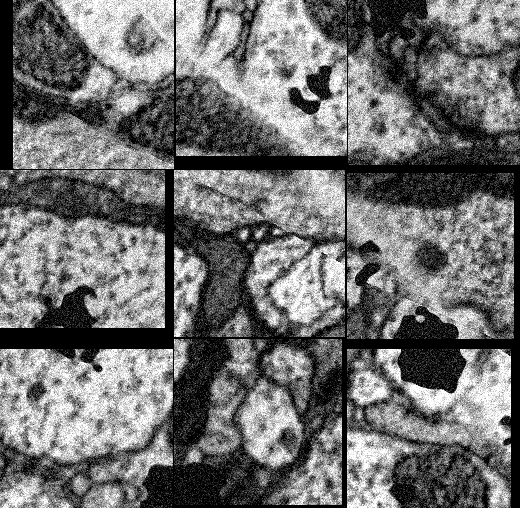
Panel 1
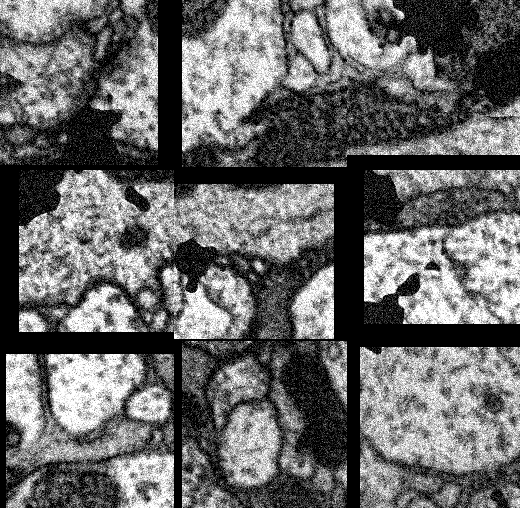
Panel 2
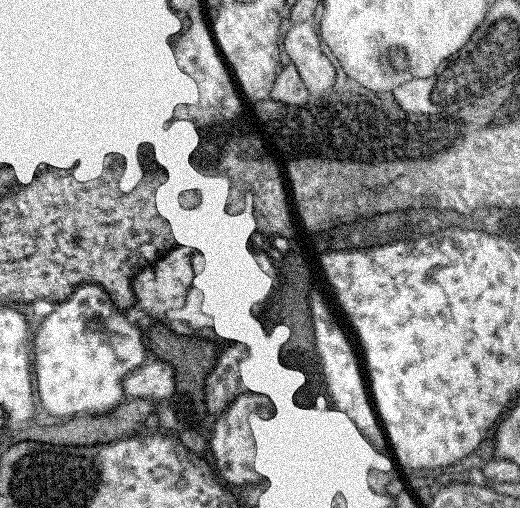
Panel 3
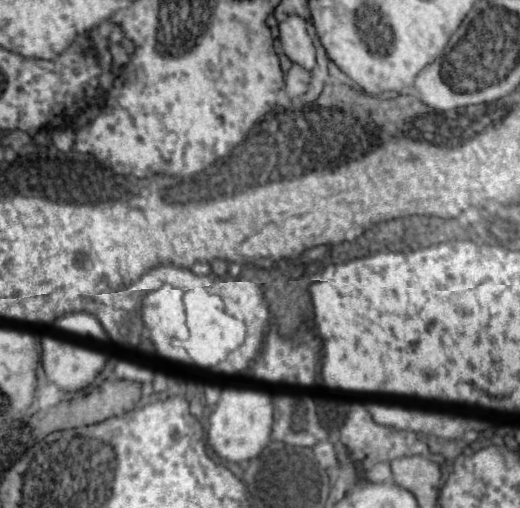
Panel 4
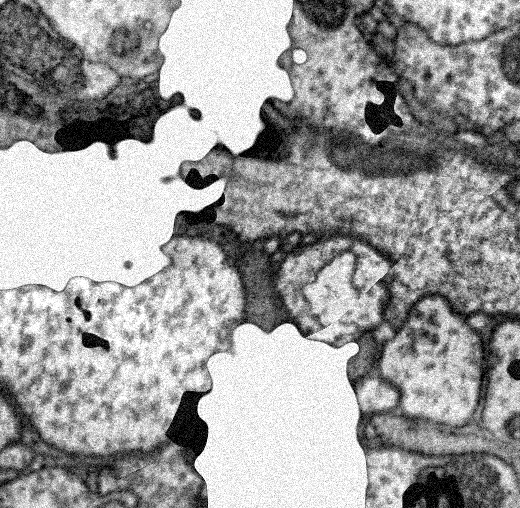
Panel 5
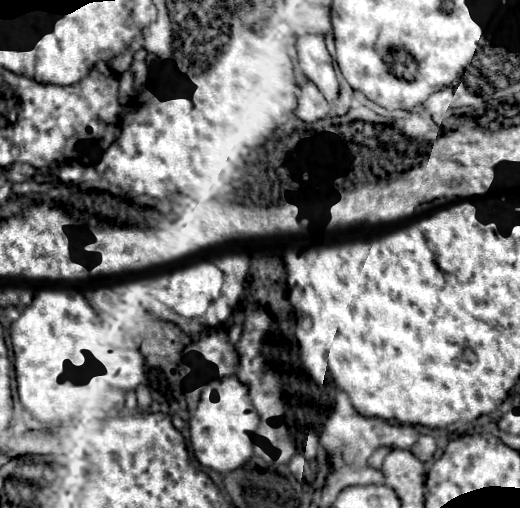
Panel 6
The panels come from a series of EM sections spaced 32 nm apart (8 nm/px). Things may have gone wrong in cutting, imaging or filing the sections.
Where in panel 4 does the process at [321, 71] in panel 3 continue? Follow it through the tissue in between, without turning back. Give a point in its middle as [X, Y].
[295, 40]

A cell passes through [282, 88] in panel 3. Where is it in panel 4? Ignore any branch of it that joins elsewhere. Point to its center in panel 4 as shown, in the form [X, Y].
[297, 81]

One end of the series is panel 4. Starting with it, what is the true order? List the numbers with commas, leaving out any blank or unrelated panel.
4, 1, 6, 2, 5, 3

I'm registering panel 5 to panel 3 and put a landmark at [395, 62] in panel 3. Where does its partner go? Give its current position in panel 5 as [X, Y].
[121, 48]

